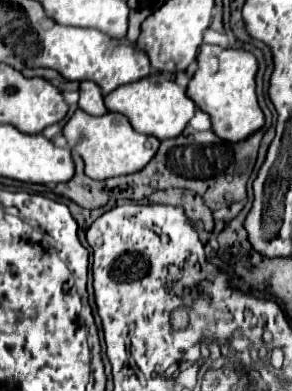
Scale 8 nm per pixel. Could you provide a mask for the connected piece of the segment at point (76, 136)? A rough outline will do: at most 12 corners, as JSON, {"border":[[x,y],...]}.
{"border":[[83,110],[63,126],[93,180],[139,172],[159,148],[125,116]]}

